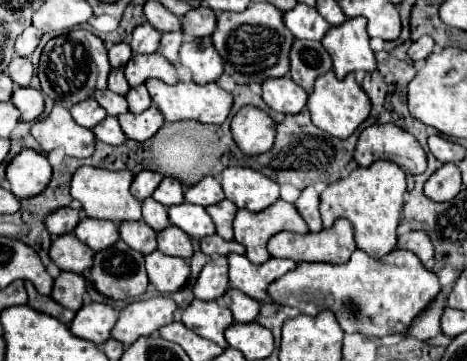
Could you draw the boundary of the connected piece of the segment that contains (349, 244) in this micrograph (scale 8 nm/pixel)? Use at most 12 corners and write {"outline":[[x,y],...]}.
{"outline":[[353,225],[271,237],[271,257],[297,263],[347,263],[357,249]]}

